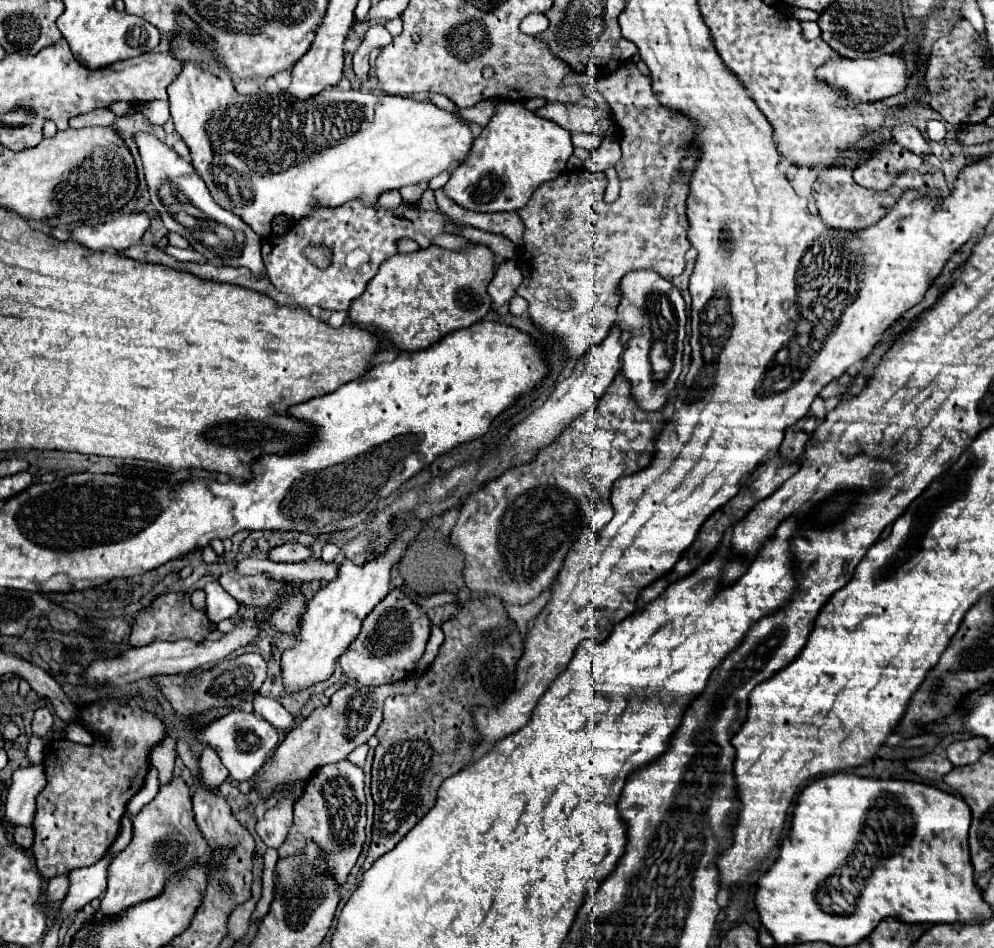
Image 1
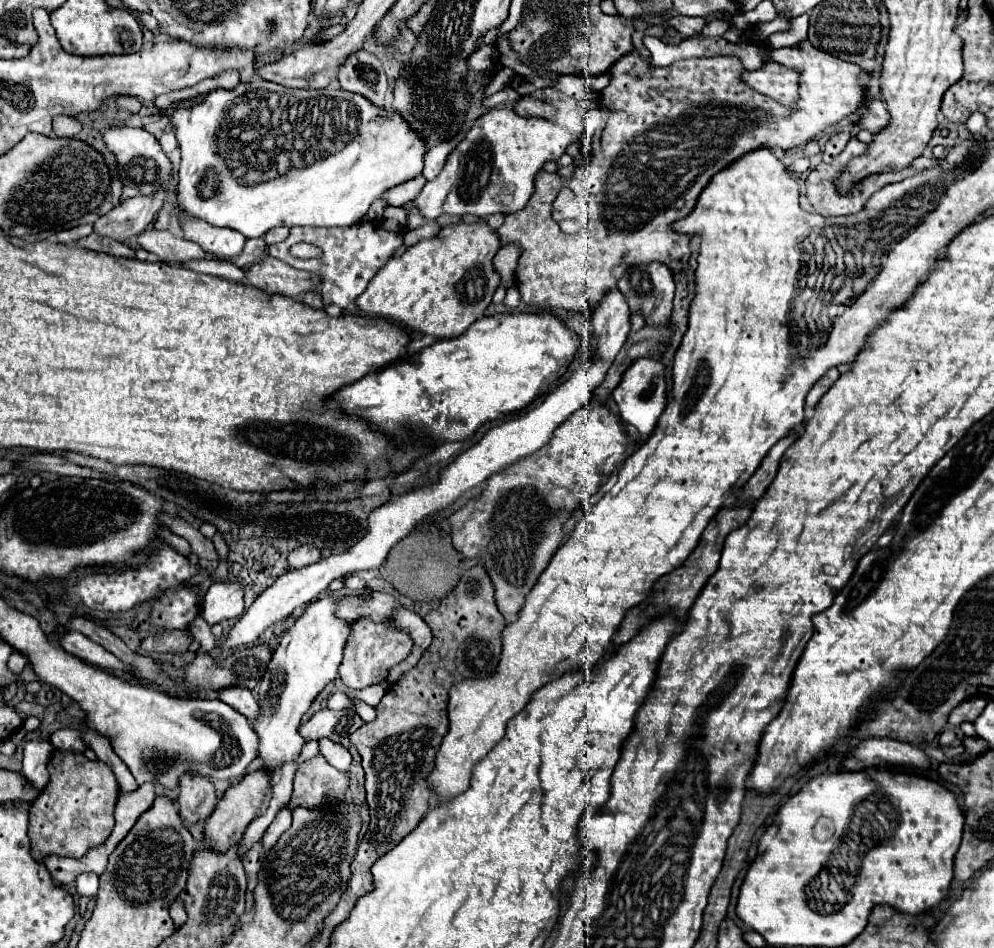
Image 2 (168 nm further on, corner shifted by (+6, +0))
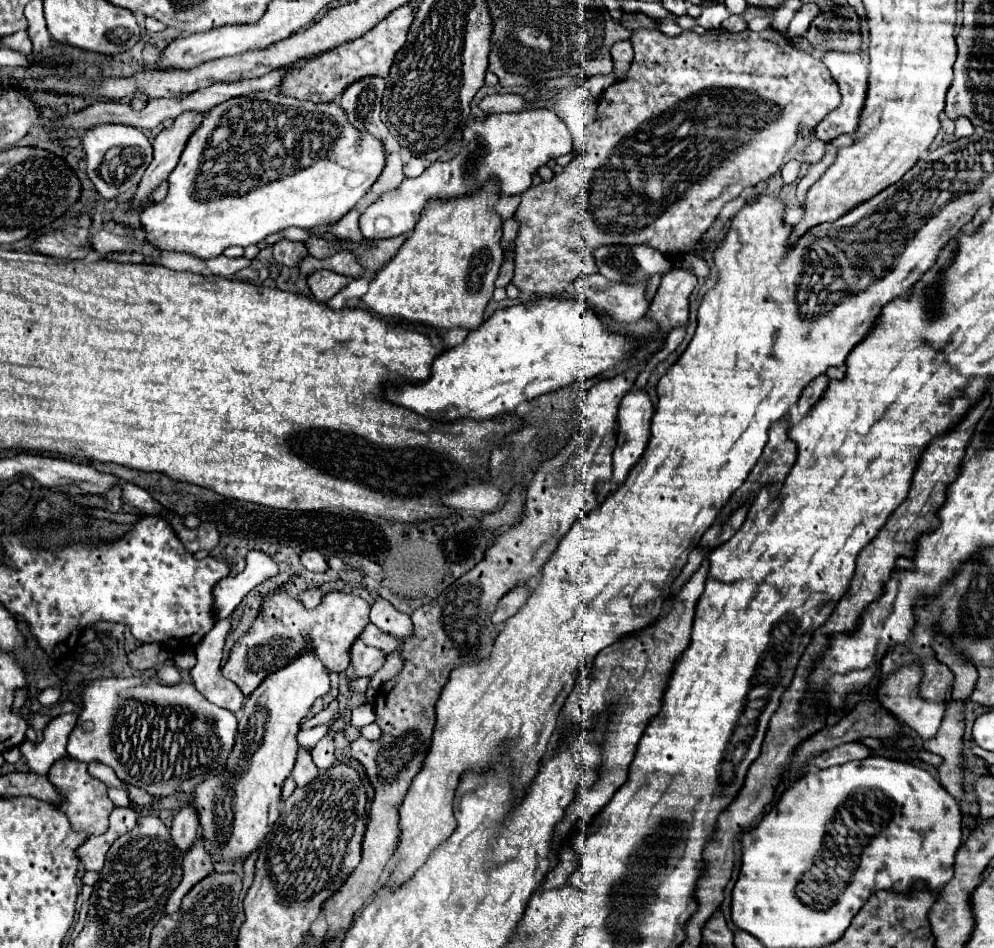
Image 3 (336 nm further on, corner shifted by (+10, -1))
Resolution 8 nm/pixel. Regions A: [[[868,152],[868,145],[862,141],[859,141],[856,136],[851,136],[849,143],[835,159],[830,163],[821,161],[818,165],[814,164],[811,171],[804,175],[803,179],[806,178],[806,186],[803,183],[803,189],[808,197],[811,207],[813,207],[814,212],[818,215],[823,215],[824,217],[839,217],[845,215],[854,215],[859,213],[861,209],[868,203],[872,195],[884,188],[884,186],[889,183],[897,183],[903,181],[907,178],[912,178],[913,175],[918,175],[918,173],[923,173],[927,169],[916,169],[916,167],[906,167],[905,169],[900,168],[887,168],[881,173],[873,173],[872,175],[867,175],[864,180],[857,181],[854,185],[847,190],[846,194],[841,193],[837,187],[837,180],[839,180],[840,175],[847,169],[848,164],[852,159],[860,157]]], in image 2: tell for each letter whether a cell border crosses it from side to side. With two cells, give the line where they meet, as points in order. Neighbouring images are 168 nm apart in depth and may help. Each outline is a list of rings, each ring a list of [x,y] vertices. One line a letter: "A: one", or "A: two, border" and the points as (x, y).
A: one

